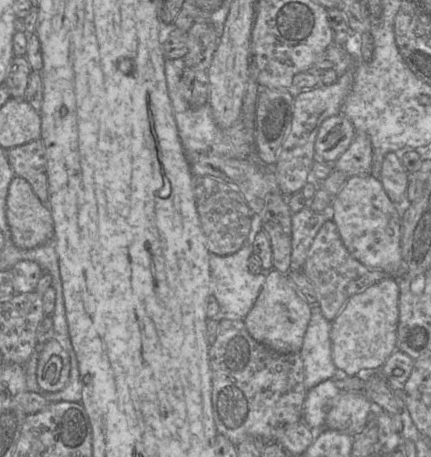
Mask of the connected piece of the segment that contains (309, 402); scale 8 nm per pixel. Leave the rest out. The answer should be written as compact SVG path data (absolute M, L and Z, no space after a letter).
M328 379L307 391L301 422L315 431L323 429L331 402L340 392L334 379Z

